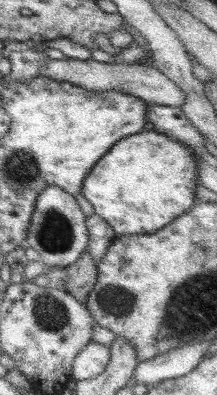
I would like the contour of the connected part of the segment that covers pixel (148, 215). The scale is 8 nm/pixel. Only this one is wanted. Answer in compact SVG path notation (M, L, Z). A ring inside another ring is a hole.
M146 128L120 139L101 157L83 182L82 196L116 235L141 235L155 233L189 211L197 202L197 185L196 157L192 149Z

